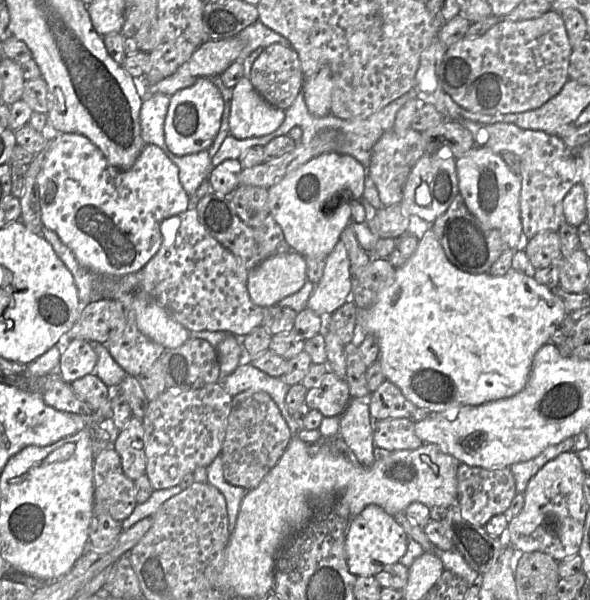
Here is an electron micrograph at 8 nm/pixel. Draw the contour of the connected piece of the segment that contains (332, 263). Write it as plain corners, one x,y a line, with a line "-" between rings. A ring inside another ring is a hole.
339,240
326,258
324,274
315,285
307,307
327,319
349,301
351,295
350,260
345,244

